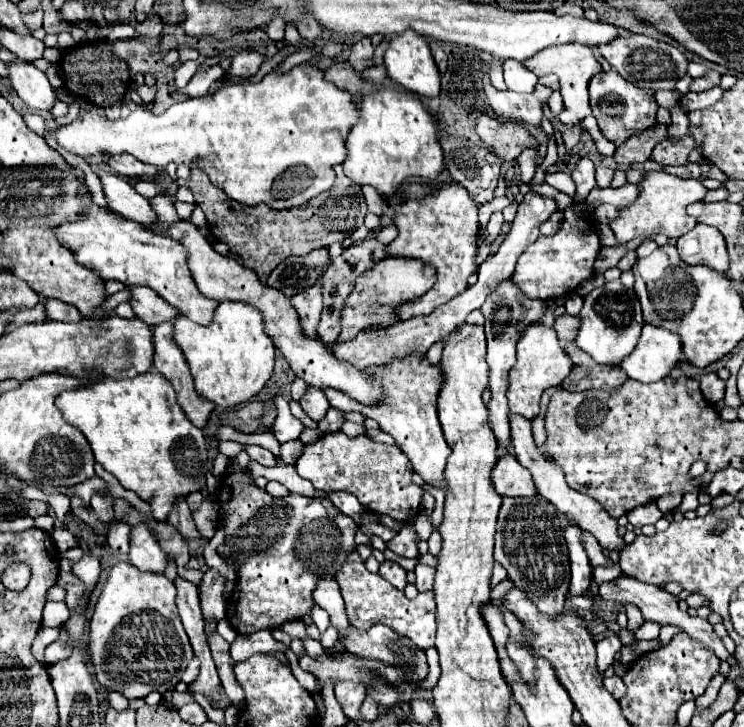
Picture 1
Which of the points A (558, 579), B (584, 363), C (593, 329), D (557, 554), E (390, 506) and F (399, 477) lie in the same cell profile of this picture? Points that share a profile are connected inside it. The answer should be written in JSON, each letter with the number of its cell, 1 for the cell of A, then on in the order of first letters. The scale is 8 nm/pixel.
{"A":1,"B":2,"C":3,"D":1,"E":4,"F":4}

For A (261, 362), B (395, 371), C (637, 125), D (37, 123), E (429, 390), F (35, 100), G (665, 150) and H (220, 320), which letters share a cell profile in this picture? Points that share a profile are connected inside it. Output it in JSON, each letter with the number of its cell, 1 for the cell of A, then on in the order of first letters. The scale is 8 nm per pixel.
{"A":1,"B":2,"C":3,"D":4,"E":2,"F":5,"G":6,"H":1}

